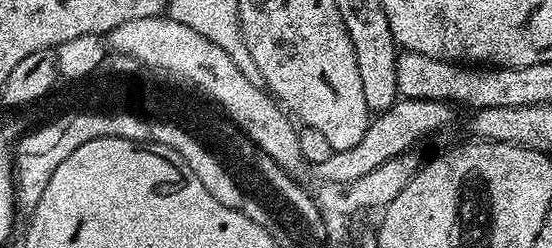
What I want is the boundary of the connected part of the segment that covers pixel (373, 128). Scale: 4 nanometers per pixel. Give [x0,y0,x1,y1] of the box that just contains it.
[309,98,456,183]

